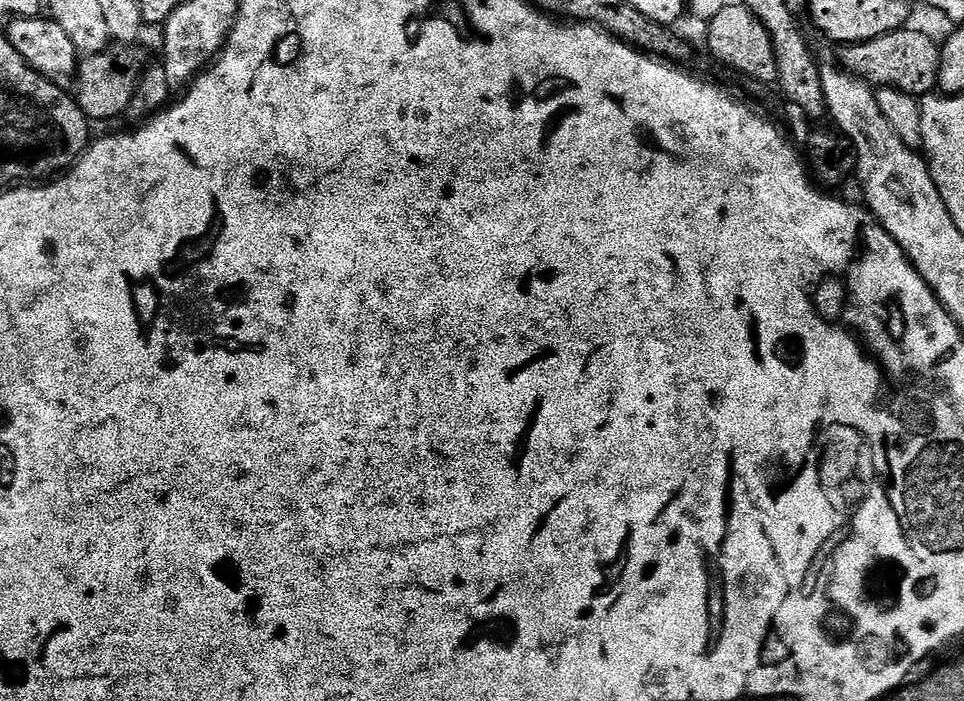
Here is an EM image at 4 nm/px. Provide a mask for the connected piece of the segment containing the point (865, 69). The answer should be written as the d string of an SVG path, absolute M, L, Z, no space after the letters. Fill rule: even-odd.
M906 27L866 42L845 44L839 52L841 60L839 63L844 71L852 73L877 89L896 88L906 95L917 98L923 98L937 91L941 45Z

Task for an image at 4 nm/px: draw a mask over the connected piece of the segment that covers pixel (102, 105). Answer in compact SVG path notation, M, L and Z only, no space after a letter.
M113 43L105 52L85 55L76 73L74 95L89 121L112 120L115 116L125 115L134 98L134 90L138 90L144 69L149 64L147 54L136 44Z

